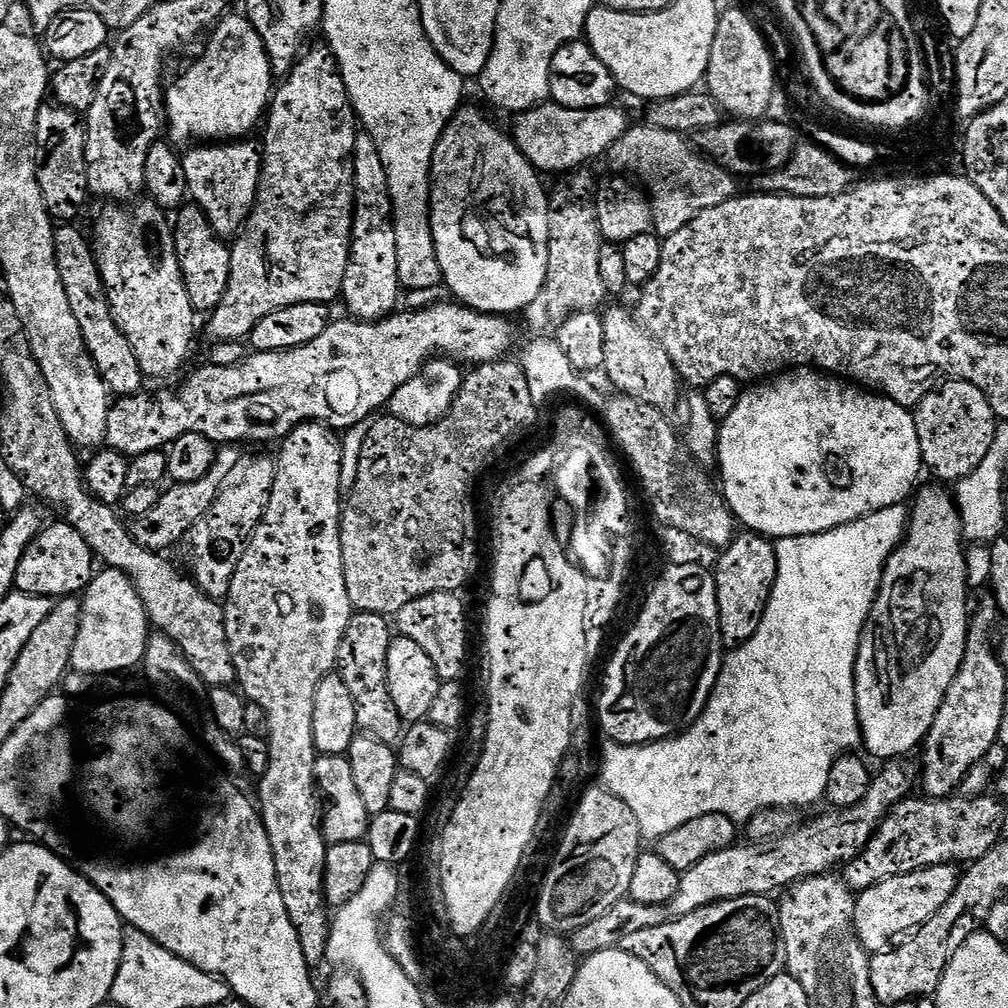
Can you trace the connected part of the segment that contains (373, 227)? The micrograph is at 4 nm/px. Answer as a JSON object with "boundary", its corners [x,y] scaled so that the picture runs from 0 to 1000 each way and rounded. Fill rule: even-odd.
{"boundary":[[[364,131],[352,137],[352,200],[350,202],[349,242],[340,273],[338,297],[350,316],[369,319],[384,316],[399,294],[395,272],[395,253],[390,245],[393,238],[389,193],[382,163],[374,141]]]}

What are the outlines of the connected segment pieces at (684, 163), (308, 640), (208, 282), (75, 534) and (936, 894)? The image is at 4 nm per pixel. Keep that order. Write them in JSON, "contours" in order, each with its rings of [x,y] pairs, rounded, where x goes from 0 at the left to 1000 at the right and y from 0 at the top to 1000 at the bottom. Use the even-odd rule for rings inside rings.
{"contours":[[[[646,125],[638,126],[624,126],[621,134],[608,145],[605,160],[611,167],[643,167],[647,163],[651,180],[647,183],[645,202],[649,207],[649,226],[656,235],[678,231],[691,214],[713,206],[731,193],[731,180],[728,176],[691,150],[686,142],[683,144],[676,132]]],[[[310,417],[296,422],[287,432],[281,434],[280,452],[275,454],[273,459],[274,472],[267,502],[255,522],[258,532],[254,532],[254,540],[248,540],[250,548],[246,548],[246,556],[241,556],[242,560],[236,558],[236,565],[220,599],[228,653],[231,654],[234,666],[234,679],[237,686],[253,701],[255,698],[263,706],[264,715],[268,718],[268,728],[265,731],[267,736],[264,740],[267,758],[257,771],[254,794],[262,822],[268,831],[274,870],[280,895],[284,899],[284,907],[295,923],[303,950],[310,958],[313,958],[316,952],[318,954],[322,947],[327,920],[327,907],[318,883],[324,860],[326,836],[321,831],[319,802],[312,772],[315,747],[310,723],[310,679],[315,679],[313,675],[318,678],[317,667],[321,667],[325,659],[331,659],[329,651],[335,653],[337,638],[341,632],[341,619],[345,617],[347,606],[350,604],[346,586],[343,584],[341,565],[341,493],[333,478],[321,480],[321,454],[315,450],[315,440],[320,438],[324,425],[323,420]]],[[[187,200],[174,211],[173,229],[178,273],[185,280],[190,305],[195,308],[213,308],[220,300],[228,278],[230,247],[223,235],[212,229],[201,206],[193,200]]],[[[66,517],[60,518],[44,525],[41,525],[36,532],[29,537],[26,547],[24,548],[20,560],[18,560],[15,584],[32,590],[51,591],[53,593],[61,593],[65,590],[74,590],[91,576],[93,563],[91,557],[93,551],[91,546],[85,540],[84,536],[77,526],[66,520]]],[[[945,857],[912,862],[907,866],[879,871],[875,875],[871,875],[866,881],[852,886],[849,892],[849,927],[862,945],[881,943],[882,940],[886,939],[887,935],[900,930],[917,918],[920,913],[927,911],[927,907],[931,907],[931,903],[935,899],[938,899],[938,895],[944,890],[944,884],[952,877],[954,871],[950,865],[951,862]]]]}

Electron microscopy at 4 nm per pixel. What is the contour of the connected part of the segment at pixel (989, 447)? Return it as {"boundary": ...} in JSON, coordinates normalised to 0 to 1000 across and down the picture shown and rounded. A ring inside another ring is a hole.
{"boundary":[[[940,379],[926,385],[914,395],[912,401],[908,402],[907,412],[916,463],[920,467],[922,464],[930,472],[926,472],[930,477],[950,478],[958,474],[963,468],[970,466],[970,462],[974,462],[976,455],[987,445],[985,442],[991,423],[989,411],[985,407],[984,398],[980,392],[964,380]]]}

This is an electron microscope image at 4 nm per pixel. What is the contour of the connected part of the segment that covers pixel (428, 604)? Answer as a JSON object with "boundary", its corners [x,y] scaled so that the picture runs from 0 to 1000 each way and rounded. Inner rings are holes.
{"boundary":[[[451,587],[423,589],[419,593],[411,593],[411,597],[403,597],[403,601],[399,601],[399,605],[391,611],[396,630],[407,633],[407,637],[415,637],[415,641],[423,645],[423,650],[427,652],[427,657],[431,657],[438,676],[456,675],[459,672],[460,658],[464,655],[464,611],[460,608],[460,599],[456,593]]]}

